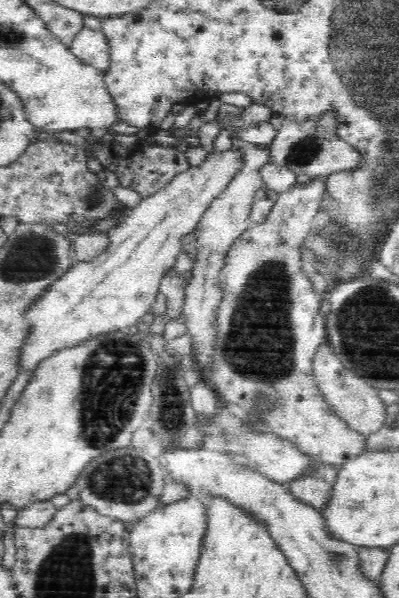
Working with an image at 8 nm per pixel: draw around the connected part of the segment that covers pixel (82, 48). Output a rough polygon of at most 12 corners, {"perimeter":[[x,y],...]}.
{"perimeter":[[84,27],[68,47],[99,71],[110,68],[104,31]]}

